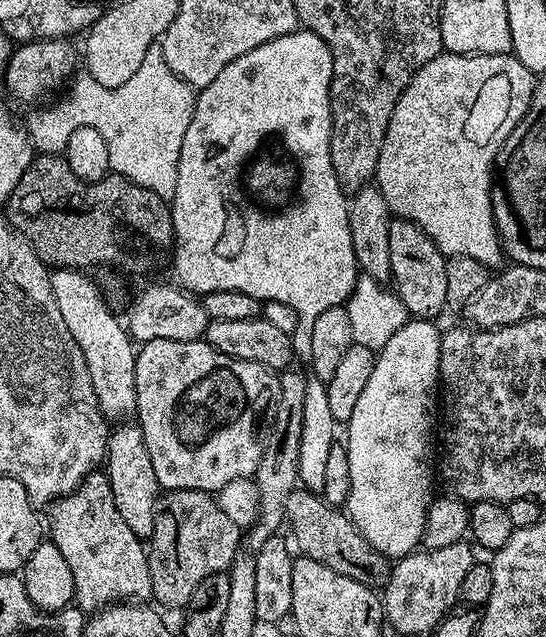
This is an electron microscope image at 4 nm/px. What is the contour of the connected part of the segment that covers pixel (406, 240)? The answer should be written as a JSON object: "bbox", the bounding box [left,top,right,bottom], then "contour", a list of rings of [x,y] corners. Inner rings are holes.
{"bbox":[390,218,448,320],"contour":[[[393,218],[390,222],[391,287],[409,317],[432,320],[448,308],[446,302],[446,258],[417,224]]]}

